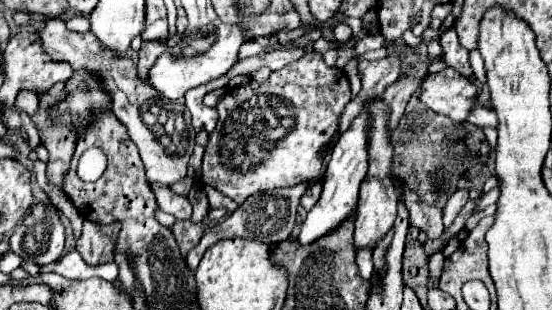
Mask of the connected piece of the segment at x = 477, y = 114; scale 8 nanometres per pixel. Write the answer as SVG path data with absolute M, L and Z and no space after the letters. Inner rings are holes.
M479 105L469 113L469 119L467 121L473 123L473 125L477 125L477 127L493 127L493 129L499 127L495 111L485 109L485 107L479 107Z

